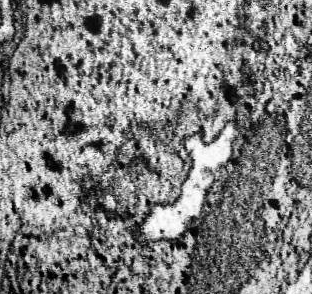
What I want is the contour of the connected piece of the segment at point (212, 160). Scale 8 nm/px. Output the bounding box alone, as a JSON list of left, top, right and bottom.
[132,121,238,247]

